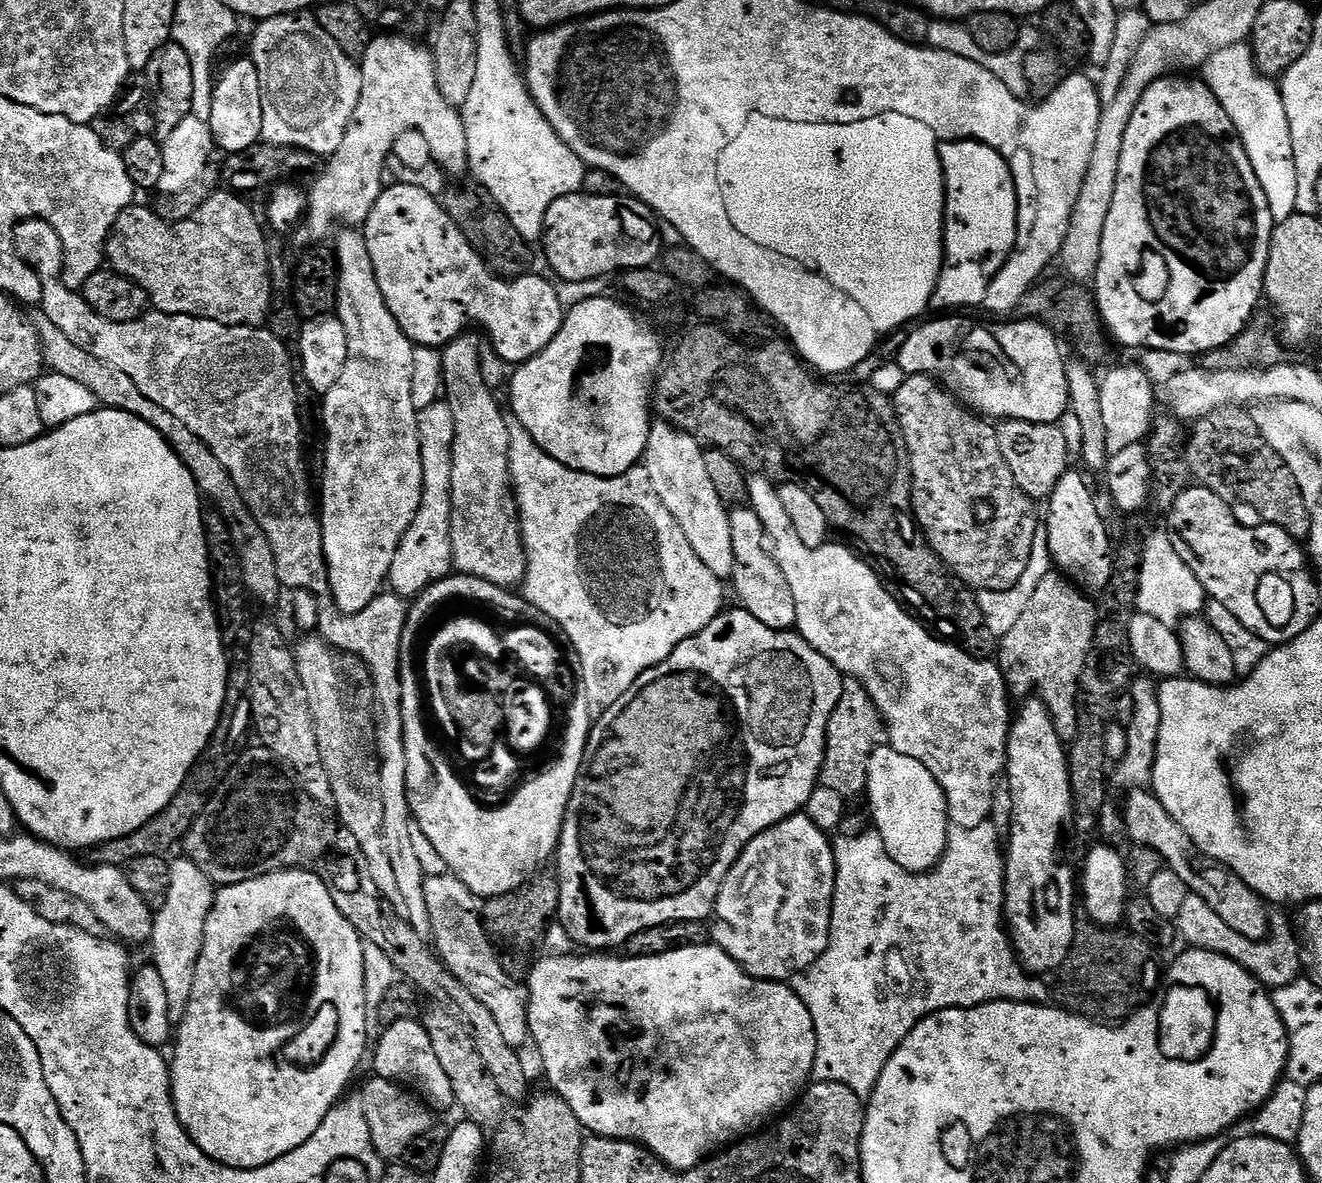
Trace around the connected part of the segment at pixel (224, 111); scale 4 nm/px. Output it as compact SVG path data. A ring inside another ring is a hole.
M250 58L236 60L224 72L224 77L215 81L213 109L208 122L217 149L224 154L245 152L262 140L262 94L258 70Z

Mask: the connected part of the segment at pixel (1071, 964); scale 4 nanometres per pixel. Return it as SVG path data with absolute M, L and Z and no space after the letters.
M1091 922L1081 923L1070 946L1070 954L1055 977L1055 1003L1064 1011L1088 1020L1123 1021L1140 1005L1147 1004L1161 987L1162 964L1160 968L1156 956L1150 945L1130 931L1102 928Z

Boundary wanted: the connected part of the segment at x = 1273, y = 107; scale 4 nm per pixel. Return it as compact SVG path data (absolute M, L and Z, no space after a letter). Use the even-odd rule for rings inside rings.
M1247 43L1235 44L1210 57L1202 69L1202 79L1214 94L1214 98L1218 98L1222 110L1230 114L1230 122L1234 122L1234 130L1238 130L1242 146L1246 146L1250 166L1254 166L1254 174L1258 174L1258 182L1266 194L1273 221L1279 225L1297 215L1298 166L1294 166L1294 142L1290 138L1290 122L1286 118L1286 106L1277 81L1262 75L1256 68L1256 59L1252 57L1252 49Z

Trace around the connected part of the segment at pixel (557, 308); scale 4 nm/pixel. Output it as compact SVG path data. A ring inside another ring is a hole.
M419 183L392 184L388 186L388 189L385 187L383 191L377 195L374 210L370 210L368 219L365 220L362 225L364 241L370 250L370 262L374 262L374 274L378 278L378 287L382 289L382 298L386 298L386 306L390 306L390 314L394 314L398 326L402 326L402 330L408 335L408 339L412 341L413 345L440 350L443 349L444 345L449 344L450 341L456 339L457 336L461 335L461 333L467 329L464 327L468 324L468 307L473 303L473 310L480 312L480 320L484 323L485 333L483 332L483 335L487 337L492 347L495 348L496 353L499 354L508 365L519 366L527 362L530 358L534 358L546 346L550 346L550 342L557 336L560 332L560 327L564 324L566 308L565 305L560 305L560 296L556 293L555 286L552 285L550 281L543 280L542 277L535 276L535 274L517 276L515 279L504 279L497 276L496 273L485 264L482 257L472 249L470 242L464 237L460 227L448 217L447 212L444 211L443 203L441 203L437 197L435 200L426 189L420 187L421 185Z

